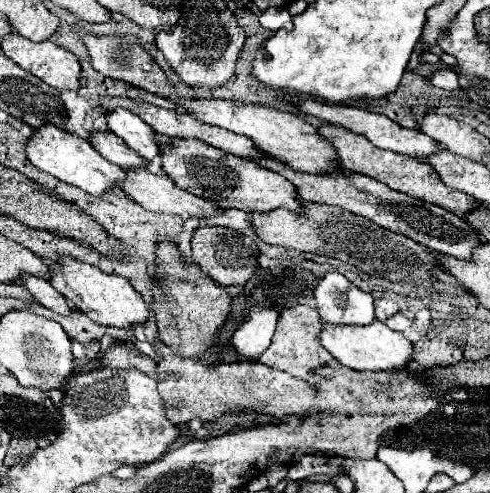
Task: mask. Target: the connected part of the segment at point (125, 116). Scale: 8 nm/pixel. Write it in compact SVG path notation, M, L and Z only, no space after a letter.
M119 107L119 109L107 111L105 117L107 117L107 127L141 157L151 161L159 153L157 133L151 127L147 127L147 123L143 123L135 113Z

